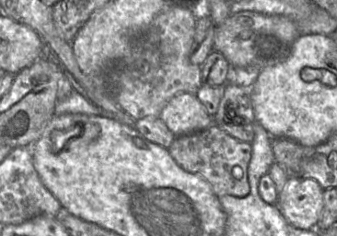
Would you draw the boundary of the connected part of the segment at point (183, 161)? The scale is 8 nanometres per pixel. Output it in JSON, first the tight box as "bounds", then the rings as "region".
{"bounds":[167,123,251,198],"region":[[[213,123],[203,130],[175,137],[167,150],[185,171],[204,178],[218,198],[222,195],[244,197],[249,193],[247,167],[251,157],[251,143],[228,135],[217,124]]]}

